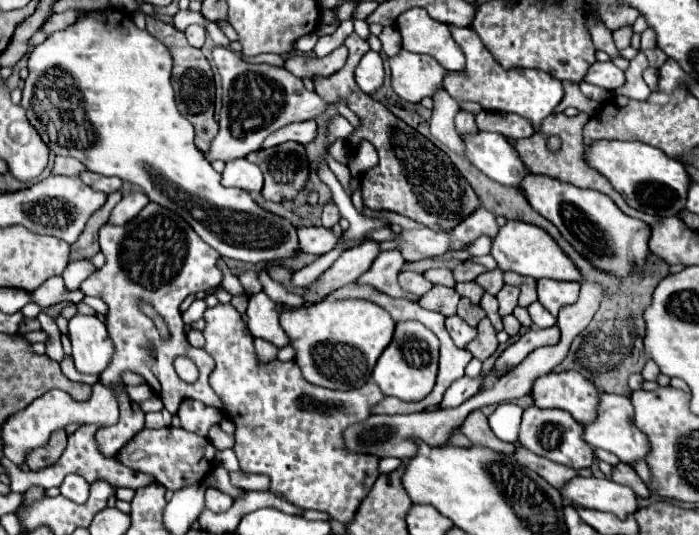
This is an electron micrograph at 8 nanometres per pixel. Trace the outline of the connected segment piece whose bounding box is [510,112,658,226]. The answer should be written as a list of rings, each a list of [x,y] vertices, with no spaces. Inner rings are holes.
[[[584,112],[576,114],[574,118],[568,118],[566,114],[552,114],[552,116],[548,116],[548,118],[542,122],[540,132],[532,134],[532,136],[526,138],[526,140],[510,140],[510,142],[514,144],[514,148],[518,150],[518,154],[522,156],[524,164],[530,168],[532,174],[550,176],[550,178],[554,178],[554,180],[568,182],[568,184],[572,184],[572,186],[576,186],[576,188],[592,188],[592,190],[598,190],[598,192],[602,192],[602,194],[608,194],[608,196],[618,204],[618,208],[620,208],[624,214],[628,214],[628,216],[632,216],[632,218],[638,218],[638,220],[644,220],[644,222],[650,224],[650,226],[656,224],[658,216],[654,218],[652,214],[646,214],[646,212],[640,212],[640,210],[630,208],[630,206],[626,204],[626,200],[622,198],[622,194],[616,192],[614,186],[612,186],[600,172],[592,170],[590,164],[586,164],[586,158],[582,156],[582,154],[584,154],[584,148],[582,148],[582,128],[584,128],[584,124],[588,122],[588,118],[590,118],[590,116],[584,114]],[[550,134],[556,134],[556,136],[560,136],[560,140],[562,140],[562,148],[560,148],[558,152],[550,152],[550,150],[546,148],[546,138],[548,138]]]

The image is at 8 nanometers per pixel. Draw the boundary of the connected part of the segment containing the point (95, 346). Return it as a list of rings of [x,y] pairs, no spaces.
[[[76,314],[68,322],[68,336],[72,340],[74,366],[82,374],[100,376],[114,356],[114,342],[98,316]]]

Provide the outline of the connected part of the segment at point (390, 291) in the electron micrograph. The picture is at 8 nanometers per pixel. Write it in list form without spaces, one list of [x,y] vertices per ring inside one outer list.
[[[396,248],[390,252],[380,252],[378,258],[374,260],[374,264],[370,266],[368,272],[364,272],[358,282],[360,284],[370,284],[376,290],[388,294],[388,296],[396,296],[396,298],[408,298],[408,300],[418,300],[416,296],[410,296],[406,292],[402,292],[402,288],[398,286],[398,272],[402,270],[402,252],[398,252]]]

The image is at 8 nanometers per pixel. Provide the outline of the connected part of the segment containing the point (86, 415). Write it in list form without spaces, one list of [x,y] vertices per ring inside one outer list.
[[[100,382],[92,384],[90,400],[84,400],[84,402],[74,402],[74,398],[62,390],[50,390],[50,392],[42,394],[40,398],[36,398],[26,408],[22,408],[20,412],[16,412],[14,416],[10,416],[2,424],[2,442],[4,442],[2,452],[16,466],[22,466],[26,456],[34,448],[46,446],[50,436],[56,430],[66,430],[66,426],[70,426],[70,424],[80,424],[80,426],[96,424],[100,428],[106,428],[106,426],[114,426],[116,422],[118,422],[118,402],[116,402],[114,394],[108,388],[104,388]]]

